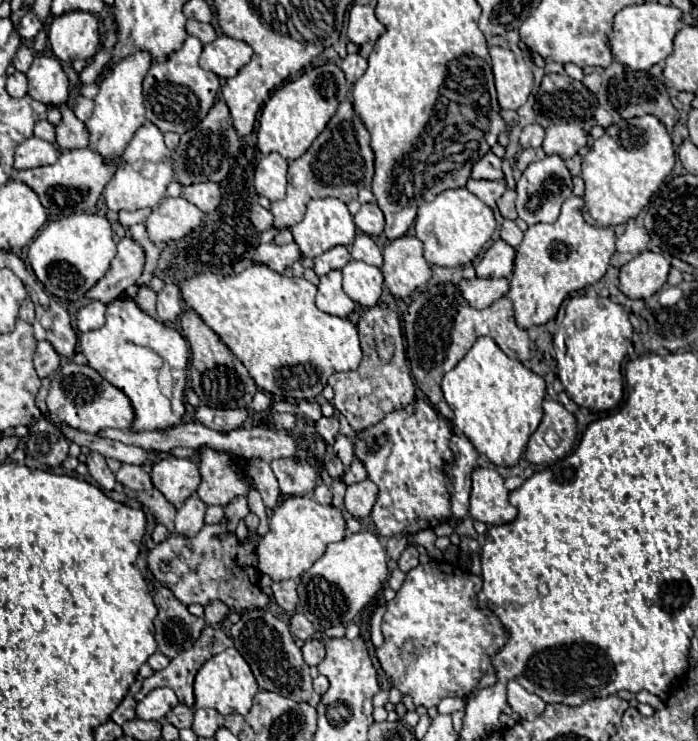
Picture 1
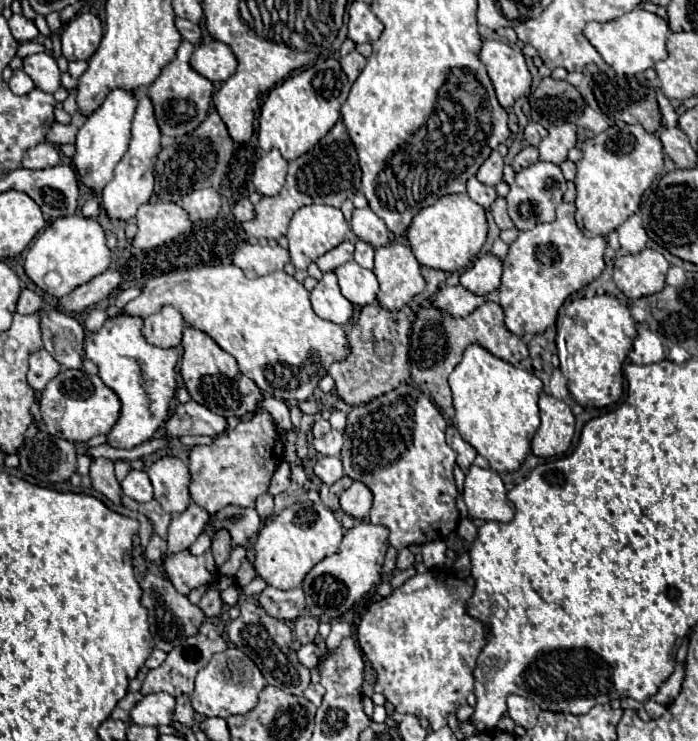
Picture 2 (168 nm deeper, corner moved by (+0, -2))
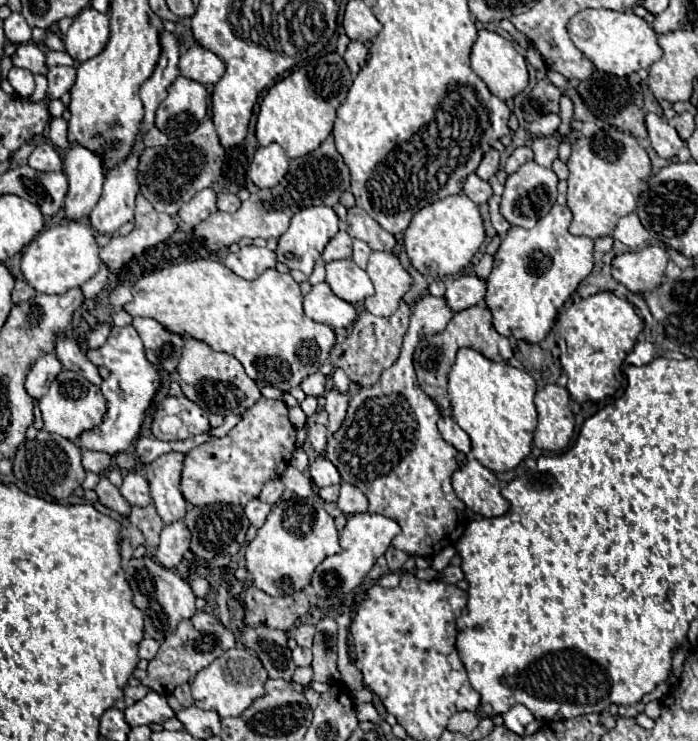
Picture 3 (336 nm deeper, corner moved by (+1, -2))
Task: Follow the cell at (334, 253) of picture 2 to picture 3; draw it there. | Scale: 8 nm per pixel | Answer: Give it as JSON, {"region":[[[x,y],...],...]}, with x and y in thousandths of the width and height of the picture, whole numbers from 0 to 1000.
{"region":[[[486,310],[471,329],[463,337],[463,351],[474,354],[474,351],[491,351],[491,348],[503,348],[503,332],[506,332],[506,321],[494,313]]]}

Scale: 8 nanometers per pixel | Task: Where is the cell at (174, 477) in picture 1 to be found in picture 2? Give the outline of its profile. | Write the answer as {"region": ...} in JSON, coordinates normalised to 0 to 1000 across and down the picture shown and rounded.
{"region":[[[235,615],[223,621],[209,637],[221,656],[221,672],[238,691],[255,694],[266,688],[272,680],[269,656],[275,648],[269,626],[264,626],[258,618]]]}

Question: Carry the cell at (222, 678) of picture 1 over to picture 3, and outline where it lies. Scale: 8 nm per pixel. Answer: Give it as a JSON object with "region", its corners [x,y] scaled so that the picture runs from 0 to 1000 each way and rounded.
{"region":[[[331,874],[317,888],[311,888],[302,899],[291,901],[279,918],[274,920],[279,953],[288,958],[308,958],[317,969],[342,966],[360,947],[380,937],[380,918],[384,908],[368,883],[351,874]]]}

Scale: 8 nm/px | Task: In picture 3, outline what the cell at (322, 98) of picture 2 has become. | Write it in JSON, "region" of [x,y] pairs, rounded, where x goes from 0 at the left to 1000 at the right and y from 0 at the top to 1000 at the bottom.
{"region":[[[483,70],[457,78],[457,89],[426,92],[411,105],[388,116],[374,138],[368,157],[368,189],[374,197],[388,192],[403,194],[414,213],[428,213],[446,208],[460,197],[460,192],[474,181],[480,148],[497,132],[506,113],[506,103]]]}

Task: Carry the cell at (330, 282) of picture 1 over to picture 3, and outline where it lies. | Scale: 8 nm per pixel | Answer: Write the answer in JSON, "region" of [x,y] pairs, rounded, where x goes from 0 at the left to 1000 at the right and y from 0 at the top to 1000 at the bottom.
{"region":[[[468,381],[451,383],[446,389],[446,394],[434,402],[434,418],[446,432],[474,443],[497,443],[511,429],[509,416],[500,408],[483,402],[471,391]]]}

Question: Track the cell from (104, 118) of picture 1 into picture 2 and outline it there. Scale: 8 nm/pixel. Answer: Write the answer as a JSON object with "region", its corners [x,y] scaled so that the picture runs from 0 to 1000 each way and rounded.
{"region":[[[163,119],[149,138],[126,157],[126,162],[112,173],[109,181],[109,211],[106,211],[106,224],[115,235],[115,243],[126,254],[146,256],[152,246],[163,238],[163,224],[175,216],[175,211],[183,202],[186,192],[186,173],[189,173],[189,159],[195,151],[198,135],[189,124],[178,119]]]}

